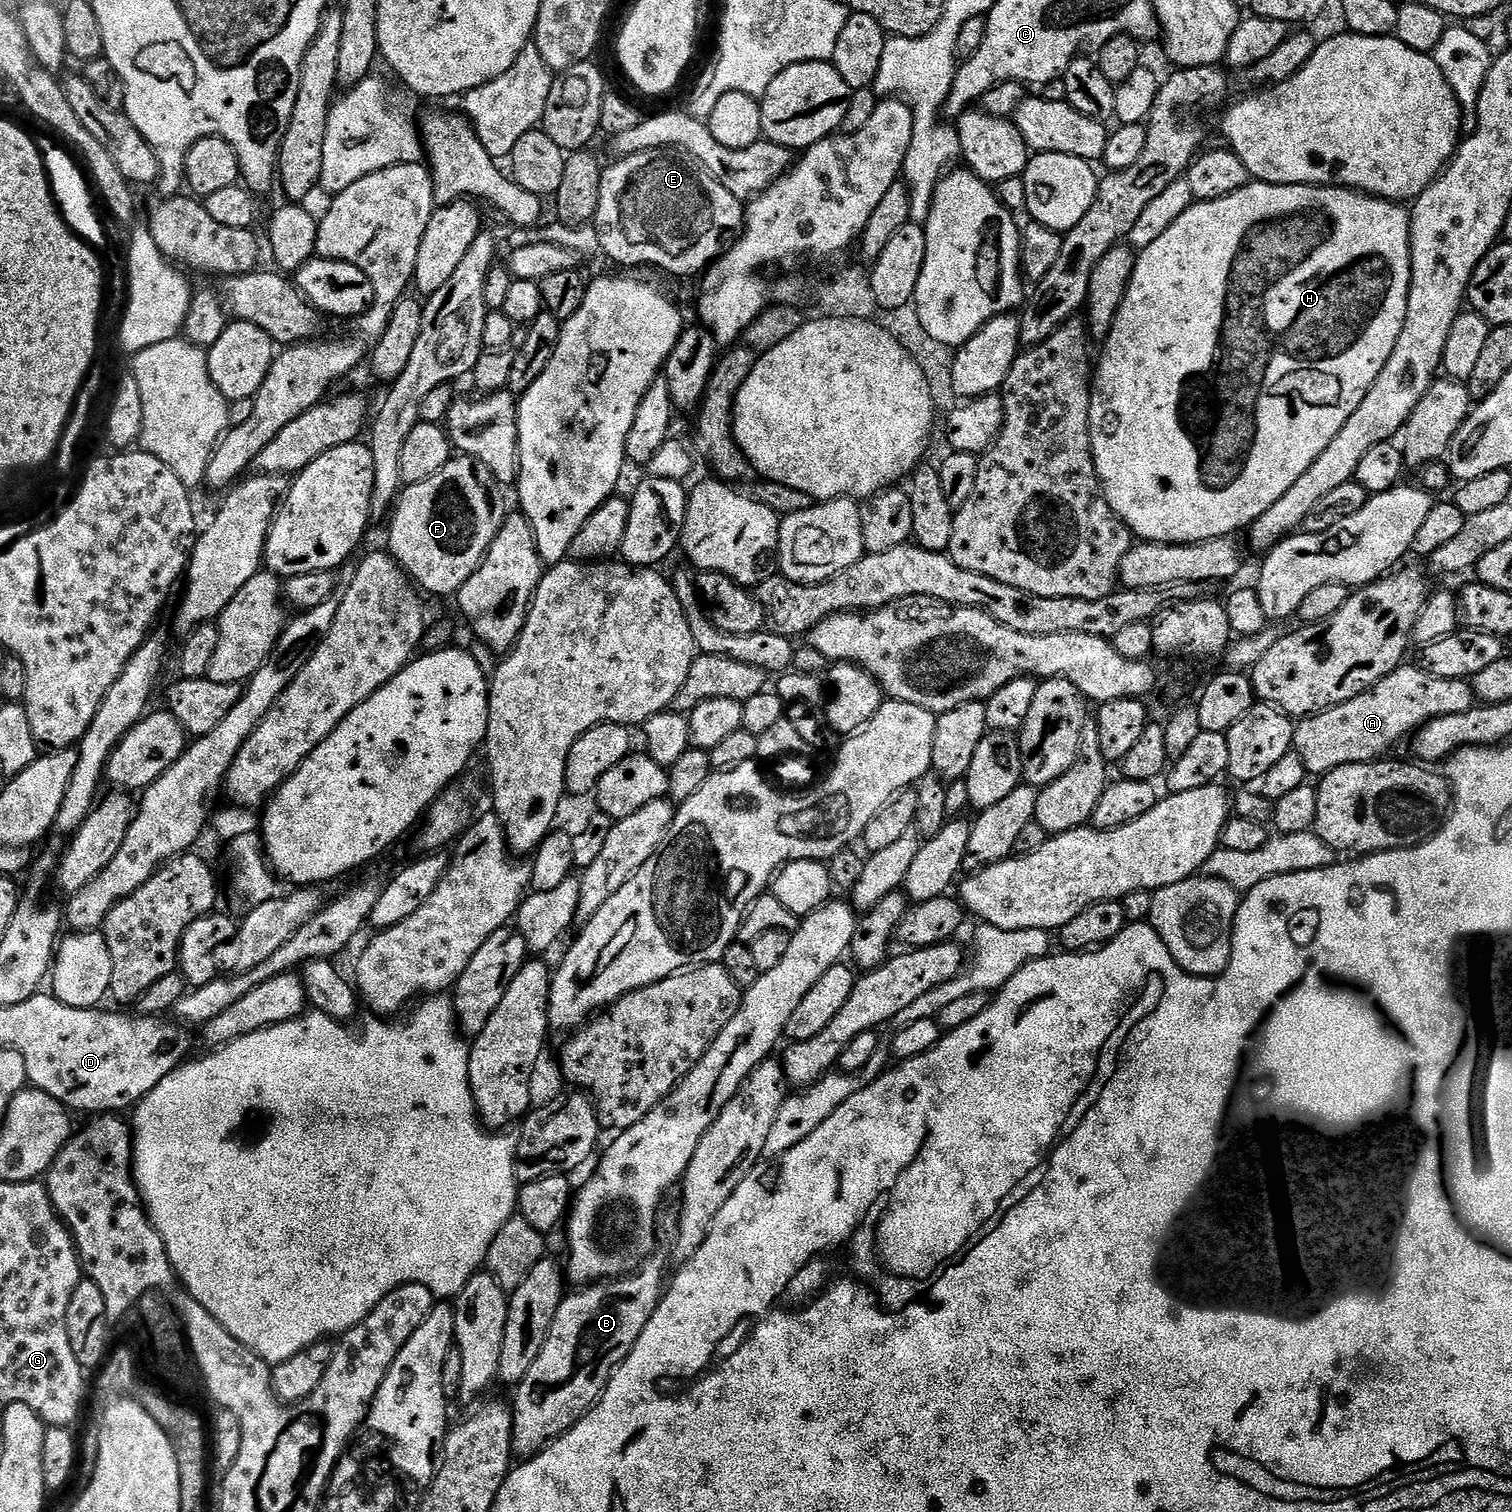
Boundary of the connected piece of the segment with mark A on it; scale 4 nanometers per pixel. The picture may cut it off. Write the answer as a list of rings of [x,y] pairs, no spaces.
[[[1408,662],[1403,666],[1386,674],[1379,682],[1372,685],[1362,694],[1350,698],[1324,712],[1305,716],[1296,724],[1296,742],[1294,750],[1302,758],[1309,774],[1323,774],[1334,770],[1338,766],[1347,764],[1366,764],[1379,761],[1399,740],[1404,740],[1413,735],[1417,730],[1437,720],[1439,716],[1462,714],[1474,707],[1474,693],[1468,680],[1451,680],[1438,678],[1438,674],[1430,674],[1426,669]]]

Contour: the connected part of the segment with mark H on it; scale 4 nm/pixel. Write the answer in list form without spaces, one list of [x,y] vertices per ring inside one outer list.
[[[1250,182],[1242,190],[1226,198],[1194,202],[1188,207],[1186,214],[1182,214],[1182,218],[1178,218],[1178,222],[1174,222],[1174,226],[1166,230],[1166,234],[1161,234],[1154,242],[1150,242],[1148,248],[1139,249],[1128,289],[1122,298],[1122,306],[1114,318],[1112,329],[1107,336],[1103,337],[1104,349],[1100,352],[1100,360],[1098,356],[1094,364],[1090,402],[1090,442],[1096,463],[1096,473],[1100,475],[1102,495],[1110,510],[1114,510],[1116,517],[1129,528],[1133,537],[1153,544],[1197,544],[1203,540],[1217,540],[1220,536],[1231,537],[1236,534],[1232,532],[1238,531],[1239,528],[1247,529],[1258,517],[1266,514],[1266,510],[1270,510],[1270,506],[1274,506],[1274,502],[1278,502],[1278,498],[1282,498],[1282,494],[1286,494],[1286,490],[1290,490],[1290,486],[1294,486],[1294,482],[1298,482],[1298,478],[1302,478],[1302,474],[1310,470],[1314,458],[1318,458],[1318,454],[1322,454],[1322,450],[1326,450],[1326,446],[1334,442],[1334,434],[1338,434],[1338,430],[1346,426],[1346,418],[1350,418],[1350,414],[1354,414],[1354,410],[1362,406],[1362,398],[1366,398],[1370,386],[1374,386],[1374,378],[1382,374],[1382,366],[1386,366],[1386,358],[1390,358],[1394,350],[1394,342],[1398,342],[1398,334],[1402,334],[1402,326],[1406,322],[1408,291],[1412,281],[1411,225],[1409,209],[1403,203],[1383,200],[1380,196],[1366,192],[1357,192],[1355,188],[1341,188],[1330,184]]]

